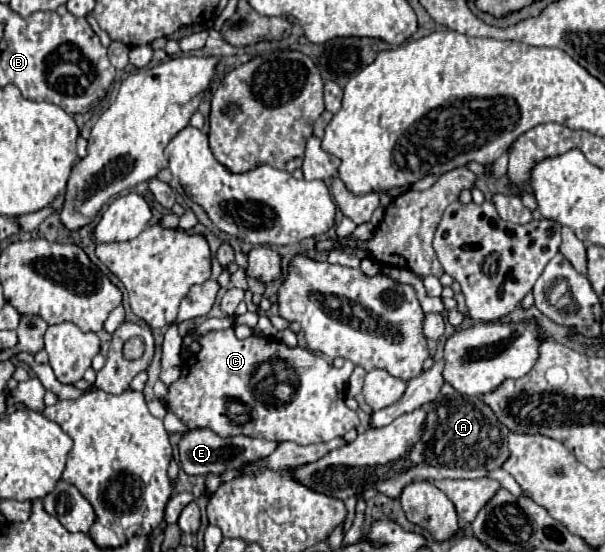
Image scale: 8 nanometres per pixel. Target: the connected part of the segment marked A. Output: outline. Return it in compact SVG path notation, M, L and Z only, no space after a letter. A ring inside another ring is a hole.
M454 392L452 396L438 396L436 402L404 414L384 428L370 428L358 434L354 442L328 452L312 464L292 468L292 476L302 486L338 500L346 500L366 488L376 488L398 500L412 480L482 478L488 470L500 468L504 458L508 458L506 436L508 428L496 420L478 396Z

